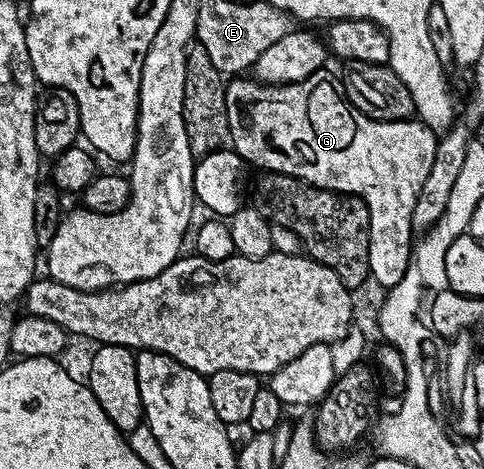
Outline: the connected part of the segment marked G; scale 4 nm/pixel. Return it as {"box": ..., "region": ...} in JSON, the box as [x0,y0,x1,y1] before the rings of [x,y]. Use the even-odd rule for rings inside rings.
{"box":[226,72,439,288],"region":[[[319,72],[283,86],[267,84],[250,76],[235,77],[226,87],[232,149],[251,167],[262,166],[258,168],[266,172],[291,174],[313,186],[363,198],[370,209],[372,227],[372,241],[368,248],[370,278],[383,288],[399,286],[412,264],[412,208],[416,208],[416,196],[420,196],[428,168],[432,168],[439,135],[421,120],[375,122],[346,99],[345,81],[339,75],[337,78],[326,73]]]}

